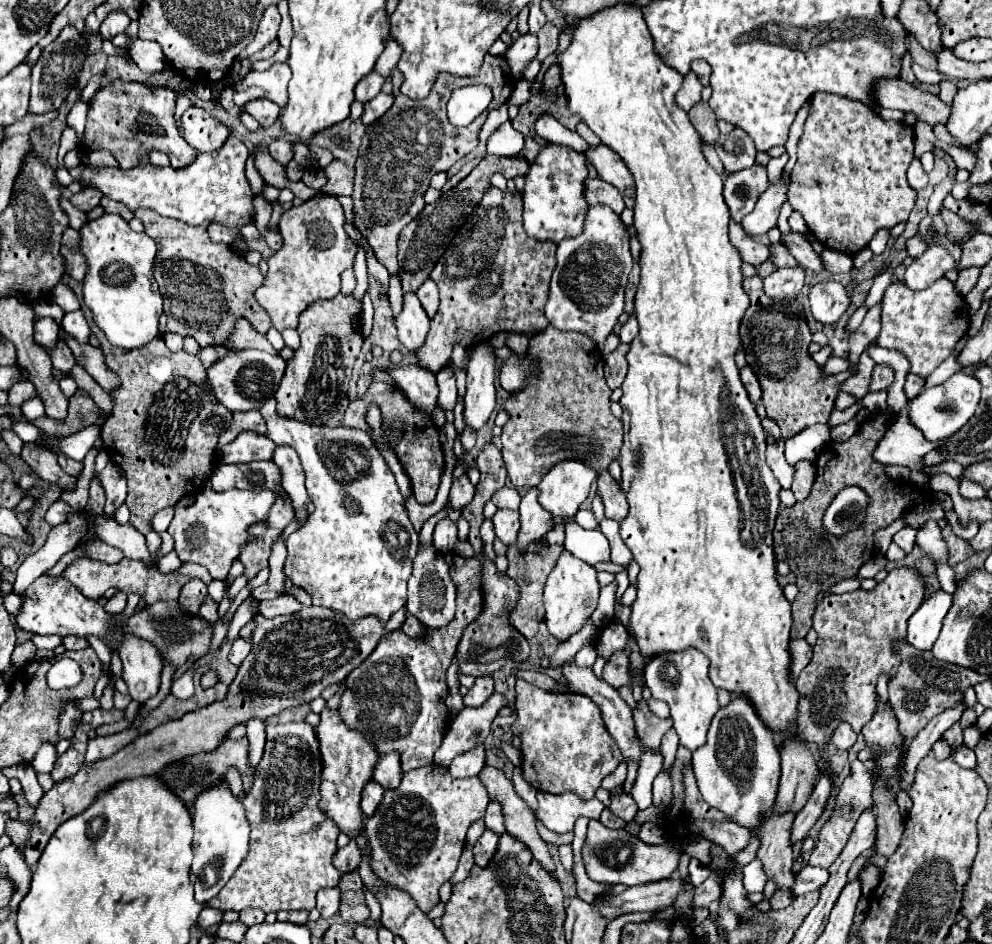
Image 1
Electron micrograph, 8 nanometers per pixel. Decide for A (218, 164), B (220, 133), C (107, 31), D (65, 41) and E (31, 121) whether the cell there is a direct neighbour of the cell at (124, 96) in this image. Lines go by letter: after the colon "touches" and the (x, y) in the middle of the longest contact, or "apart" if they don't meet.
A: touches (184, 166)
B: touches (187, 142)
C: apart
D: apart
E: apart

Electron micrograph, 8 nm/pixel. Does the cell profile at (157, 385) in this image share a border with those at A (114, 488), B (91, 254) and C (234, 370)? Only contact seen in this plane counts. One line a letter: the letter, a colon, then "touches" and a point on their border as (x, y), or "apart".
A: touches (125, 477)
B: touches (144, 345)
C: touches (213, 394)

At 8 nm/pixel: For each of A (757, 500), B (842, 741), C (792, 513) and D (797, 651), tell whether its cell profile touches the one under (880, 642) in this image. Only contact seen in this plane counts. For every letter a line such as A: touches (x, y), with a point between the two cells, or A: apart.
A: touches (797, 705)
B: touches (838, 725)
C: touches (813, 614)
D: touches (806, 665)

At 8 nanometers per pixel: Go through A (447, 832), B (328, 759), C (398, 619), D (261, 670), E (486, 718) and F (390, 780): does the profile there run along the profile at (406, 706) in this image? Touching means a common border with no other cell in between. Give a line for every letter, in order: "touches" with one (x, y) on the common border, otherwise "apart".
A: touches (418, 767)
B: touches (358, 731)
C: touches (392, 631)
D: touches (364, 659)
E: touches (441, 742)
F: touches (399, 758)

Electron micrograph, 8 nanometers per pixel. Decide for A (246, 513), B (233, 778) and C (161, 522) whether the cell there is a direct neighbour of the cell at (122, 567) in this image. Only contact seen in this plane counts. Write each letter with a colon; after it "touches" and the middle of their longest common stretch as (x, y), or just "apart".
A: touches (202, 566)
B: apart
C: apart

